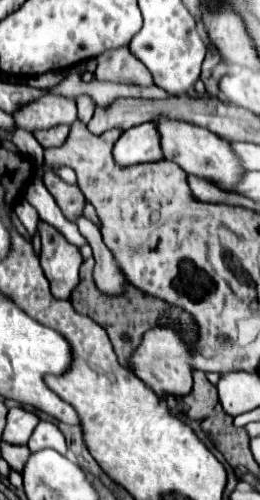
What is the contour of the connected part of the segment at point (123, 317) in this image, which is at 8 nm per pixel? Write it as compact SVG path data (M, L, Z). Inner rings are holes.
M86 259L80 267L80 283L78 287L72 291L70 295L70 303L72 307L82 313L82 315L88 315L90 319L94 319L98 325L102 325L114 345L114 351L118 355L118 361L122 367L130 367L130 355L136 351L136 347L140 345L142 341L142 335L152 329L152 327L170 327L170 329L176 329L182 337L182 341L192 349L196 345L196 339L198 339L198 325L196 321L192 319L192 315L188 315L186 311L180 311L178 307L158 299L158 297L152 297L136 287L128 289L124 295L120 297L108 297L104 295L102 291L98 291L98 287L94 287L94 279L92 279L92 267L94 267L94 259ZM122 335L128 335L130 341L124 341Z

